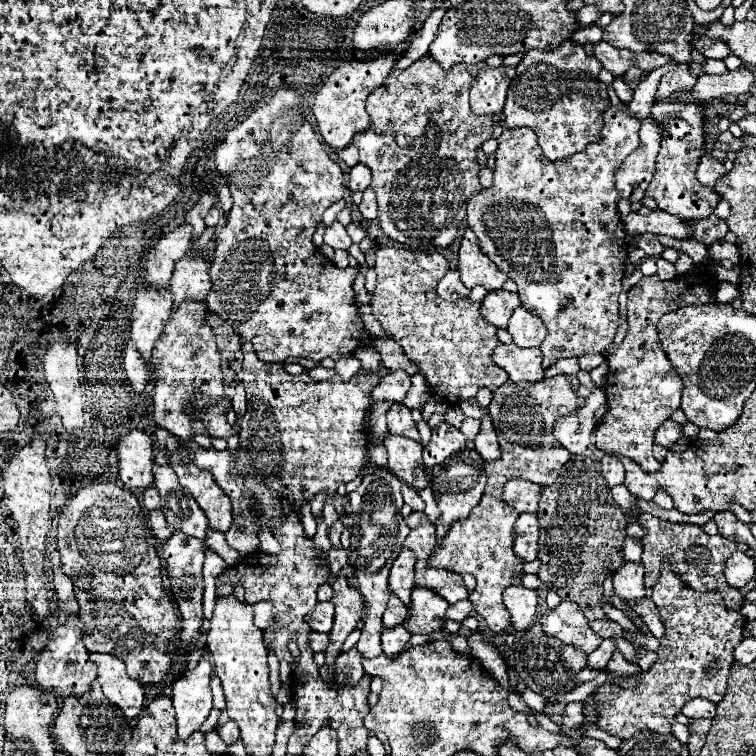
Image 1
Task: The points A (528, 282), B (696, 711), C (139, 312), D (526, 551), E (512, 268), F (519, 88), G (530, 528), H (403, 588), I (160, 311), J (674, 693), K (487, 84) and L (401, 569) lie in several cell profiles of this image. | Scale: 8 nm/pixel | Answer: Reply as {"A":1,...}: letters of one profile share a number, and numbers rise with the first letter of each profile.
{"A":1,"B":2,"C":3,"D":4,"E":1,"F":5,"G":4,"H":6,"I":3,"J":7,"K":8,"L":6}

